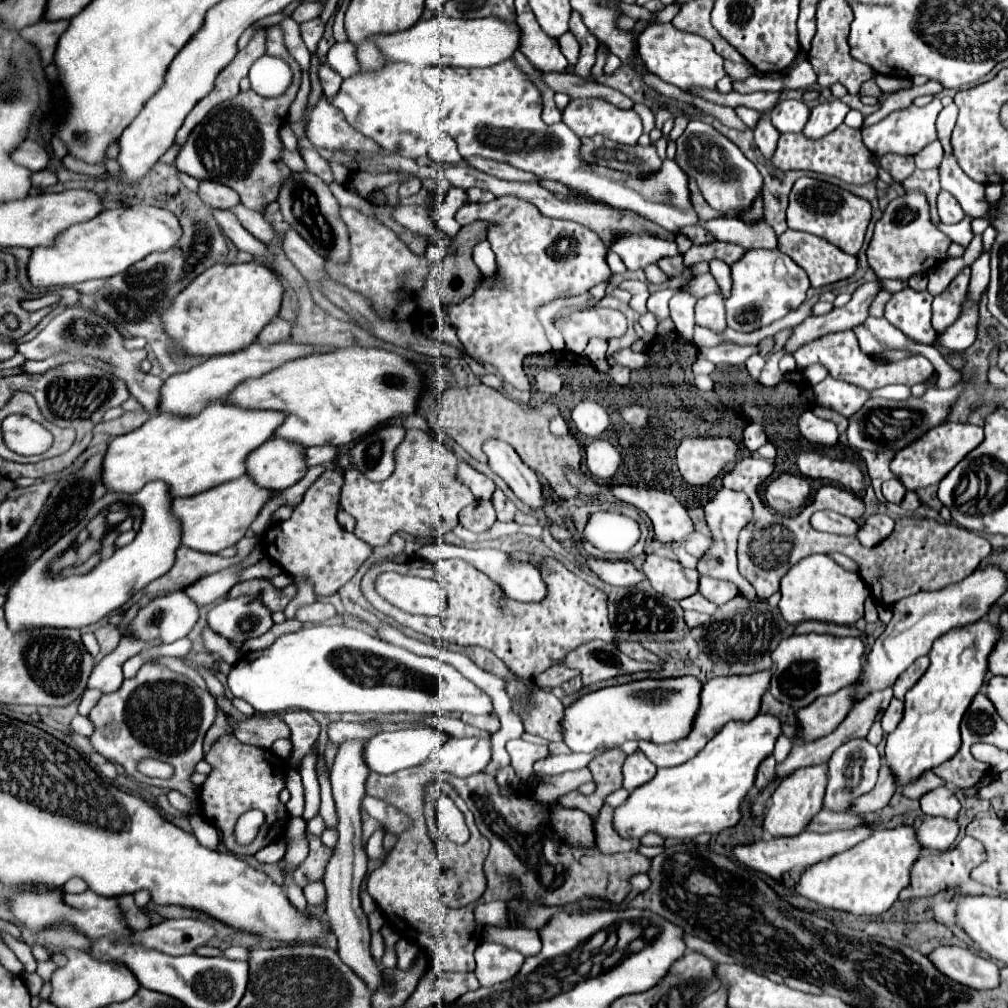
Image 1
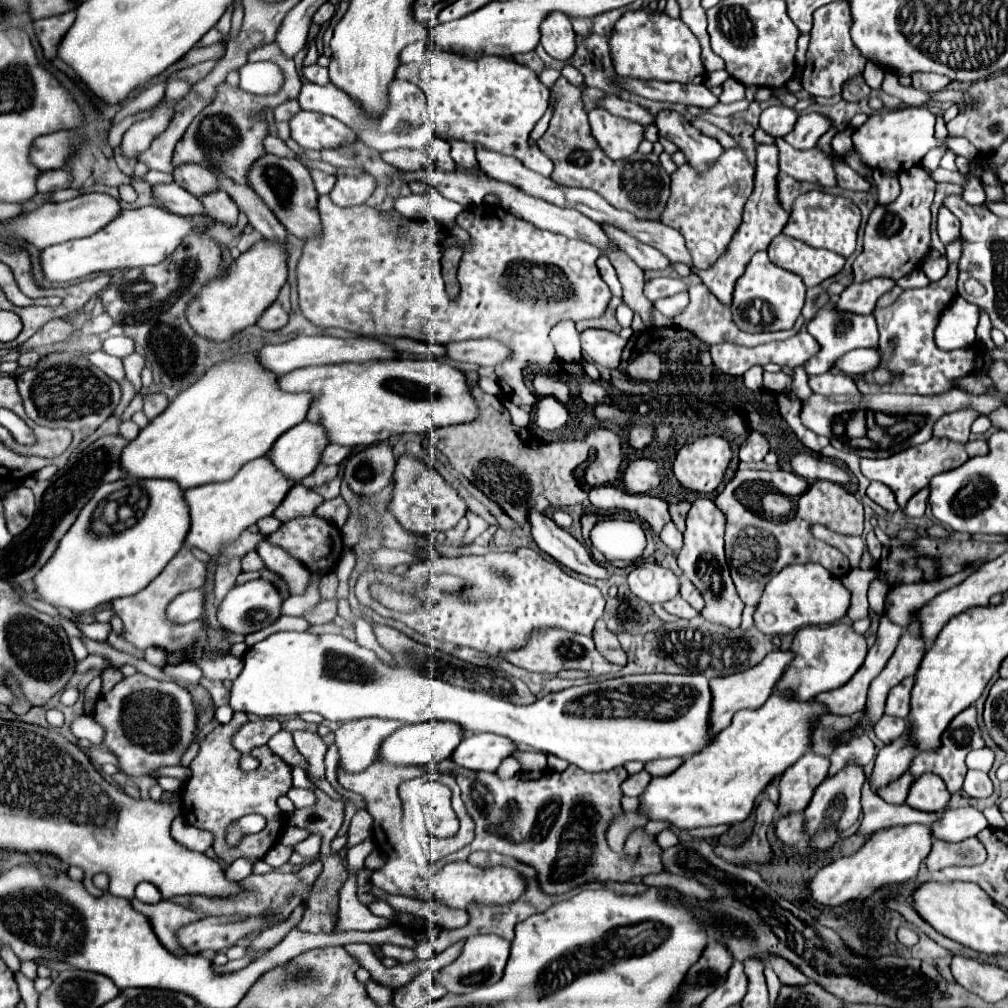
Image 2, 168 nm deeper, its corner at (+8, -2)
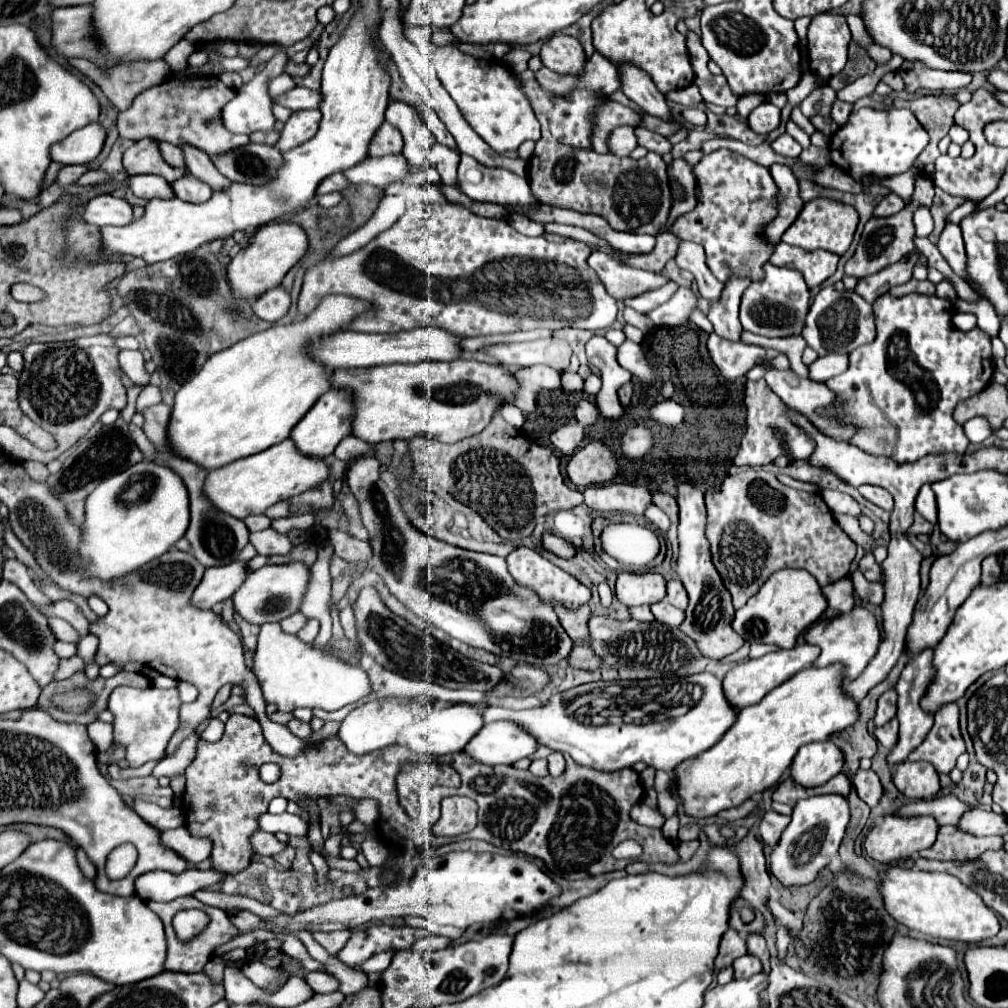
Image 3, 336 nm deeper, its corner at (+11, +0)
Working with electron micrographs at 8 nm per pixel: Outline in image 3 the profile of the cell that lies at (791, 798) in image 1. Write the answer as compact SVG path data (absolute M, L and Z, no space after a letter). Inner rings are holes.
M830 740L814 742L798 750L790 766L790 778L802 788L814 788L820 786L822 782L828 782L828 778L842 772L842 768L844 768L842 752Z

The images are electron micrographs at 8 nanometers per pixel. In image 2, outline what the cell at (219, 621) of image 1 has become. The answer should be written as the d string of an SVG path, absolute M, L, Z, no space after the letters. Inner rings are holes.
M257 578L253 582L245 582L241 586L235 586L225 600L219 606L217 620L221 628L237 632L237 634L253 634L259 632L261 628L267 628L281 616L281 606L283 606L283 594L267 580Z

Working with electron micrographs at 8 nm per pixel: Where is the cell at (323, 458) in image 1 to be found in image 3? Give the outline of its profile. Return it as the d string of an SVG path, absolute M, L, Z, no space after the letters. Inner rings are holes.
M346 436L346 438L336 446L334 456L336 456L338 460L346 460L346 462L350 462L350 460L354 460L354 458L358 458L358 456L370 452L370 450L372 450L372 444L362 442L360 438Z

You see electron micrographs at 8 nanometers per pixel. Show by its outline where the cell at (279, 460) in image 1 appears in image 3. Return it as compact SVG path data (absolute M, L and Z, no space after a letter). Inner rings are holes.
M328 390L318 398L318 402L308 410L308 414L292 428L290 440L296 444L298 452L312 458L326 458L334 452L334 446L350 434L350 422L352 422L352 398L350 394L342 390Z

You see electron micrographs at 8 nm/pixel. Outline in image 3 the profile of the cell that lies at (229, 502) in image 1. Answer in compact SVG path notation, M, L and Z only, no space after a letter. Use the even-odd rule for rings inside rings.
M290 440L270 446L254 456L240 458L222 470L212 470L204 482L204 496L214 502L214 508L244 520L250 514L264 514L270 506L280 500L288 500L304 490L320 484L328 476L328 466L320 458L308 458L298 454Z

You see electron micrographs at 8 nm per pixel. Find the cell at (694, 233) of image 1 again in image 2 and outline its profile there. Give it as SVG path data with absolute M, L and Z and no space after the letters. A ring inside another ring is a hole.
M731 148L725 150L705 172L693 172L687 164L671 174L671 196L661 222L681 232L699 270L711 268L737 232L743 218L743 206L753 192L753 172L755 166L747 160L745 150Z

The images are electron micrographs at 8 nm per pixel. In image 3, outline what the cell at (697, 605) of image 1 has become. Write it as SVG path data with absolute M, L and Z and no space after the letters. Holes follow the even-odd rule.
M668 600L656 602L656 604L652 604L650 608L652 608L652 614L656 616L656 620L666 622L668 626L678 626L678 624L682 624L684 618L686 618L686 612L680 610L680 608L676 608L676 606L672 606Z

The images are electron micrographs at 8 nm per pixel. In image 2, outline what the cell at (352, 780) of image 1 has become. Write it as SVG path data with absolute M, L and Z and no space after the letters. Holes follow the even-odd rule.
M351 720L335 730L335 744L339 748L339 766L347 772L365 770L375 758L381 740L401 728L399 720Z

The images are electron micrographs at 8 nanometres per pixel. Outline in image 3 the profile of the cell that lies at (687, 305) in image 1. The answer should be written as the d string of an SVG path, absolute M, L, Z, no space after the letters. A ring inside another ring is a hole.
M668 282L666 286L662 286L662 288L658 288L658 290L650 290L650 292L638 296L638 298L626 300L624 304L626 304L626 306L632 306L632 308L638 310L638 312L652 312L652 310L658 308L660 304L668 302L676 290L678 290L678 284L676 284L676 282Z

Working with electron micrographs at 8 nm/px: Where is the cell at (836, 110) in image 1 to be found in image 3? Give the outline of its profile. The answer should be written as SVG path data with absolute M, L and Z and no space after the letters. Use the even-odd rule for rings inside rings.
M786 132L772 142L772 148L774 148L776 154L790 156L790 158L796 158L796 156L802 152L802 146L800 146L790 134L786 134Z

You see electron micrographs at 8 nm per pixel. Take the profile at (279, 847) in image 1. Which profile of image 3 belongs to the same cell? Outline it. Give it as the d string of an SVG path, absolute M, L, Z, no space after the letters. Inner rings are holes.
M188 868L182 874L170 874L170 872L146 872L136 880L136 894L142 900L154 900L154 902L170 902L180 896L194 894L198 890L210 888L212 884L220 882L224 878L224 872L220 870L198 870Z

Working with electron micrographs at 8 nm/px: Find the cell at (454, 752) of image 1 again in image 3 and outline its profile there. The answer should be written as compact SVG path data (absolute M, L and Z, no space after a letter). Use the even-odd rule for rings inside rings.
M492 722L466 744L464 752L486 766L512 764L520 758L528 758L536 752L538 744L530 734L512 722Z

